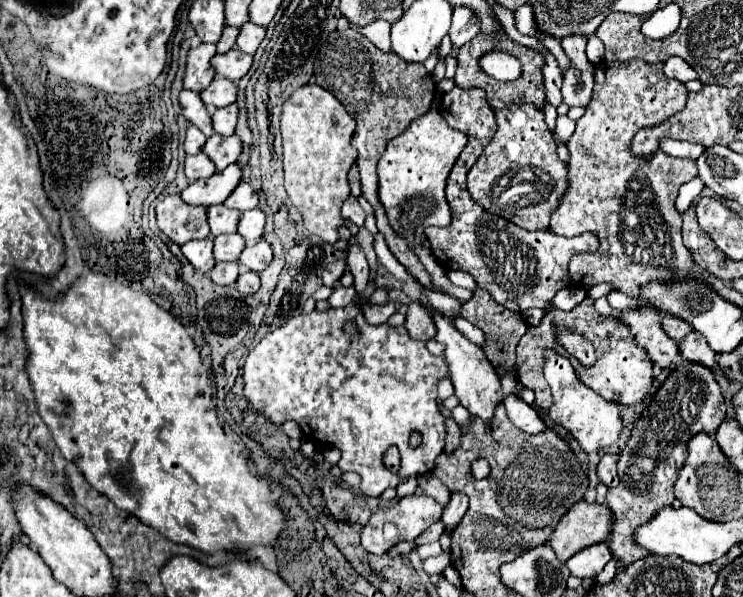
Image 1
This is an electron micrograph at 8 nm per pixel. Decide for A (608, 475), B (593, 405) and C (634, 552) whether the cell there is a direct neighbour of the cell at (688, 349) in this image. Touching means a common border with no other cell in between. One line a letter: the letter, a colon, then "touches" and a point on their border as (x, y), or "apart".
A: apart
B: apart
C: touches (699, 364)

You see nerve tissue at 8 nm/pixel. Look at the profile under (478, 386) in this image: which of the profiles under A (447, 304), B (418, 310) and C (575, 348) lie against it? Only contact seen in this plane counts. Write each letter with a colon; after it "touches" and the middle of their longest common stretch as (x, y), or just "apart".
A: touches (442, 314)
B: touches (434, 323)
C: apart

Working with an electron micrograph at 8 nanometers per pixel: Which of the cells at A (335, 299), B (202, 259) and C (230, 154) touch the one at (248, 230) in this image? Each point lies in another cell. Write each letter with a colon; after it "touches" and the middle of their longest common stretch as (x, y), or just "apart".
A: apart
B: apart
C: apart

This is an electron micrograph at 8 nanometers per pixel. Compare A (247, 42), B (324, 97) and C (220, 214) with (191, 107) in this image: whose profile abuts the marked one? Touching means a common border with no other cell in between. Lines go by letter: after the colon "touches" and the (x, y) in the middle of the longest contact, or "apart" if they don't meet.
A: apart
B: apart
C: apart

